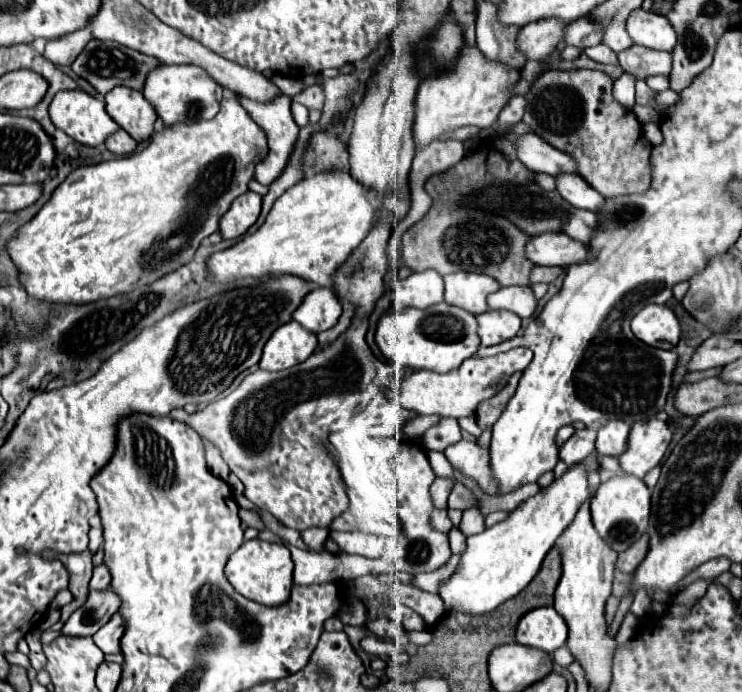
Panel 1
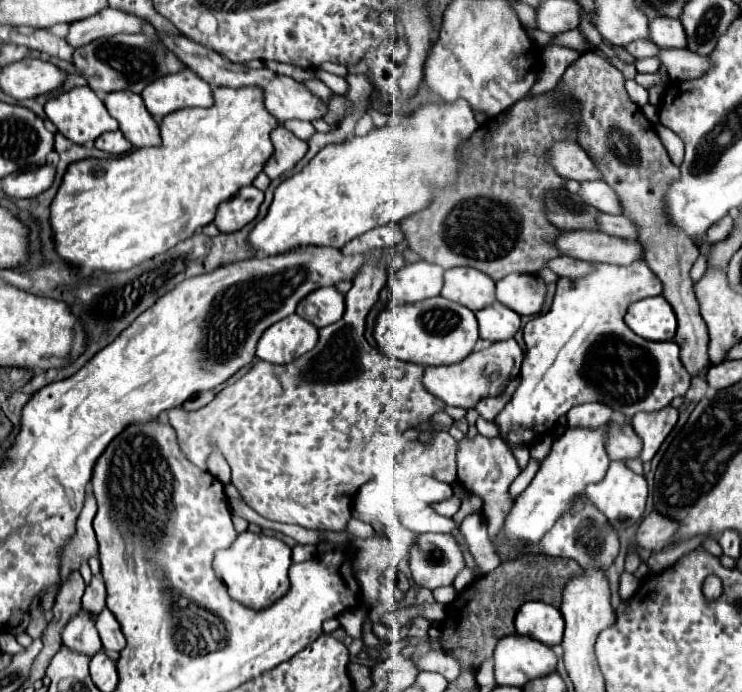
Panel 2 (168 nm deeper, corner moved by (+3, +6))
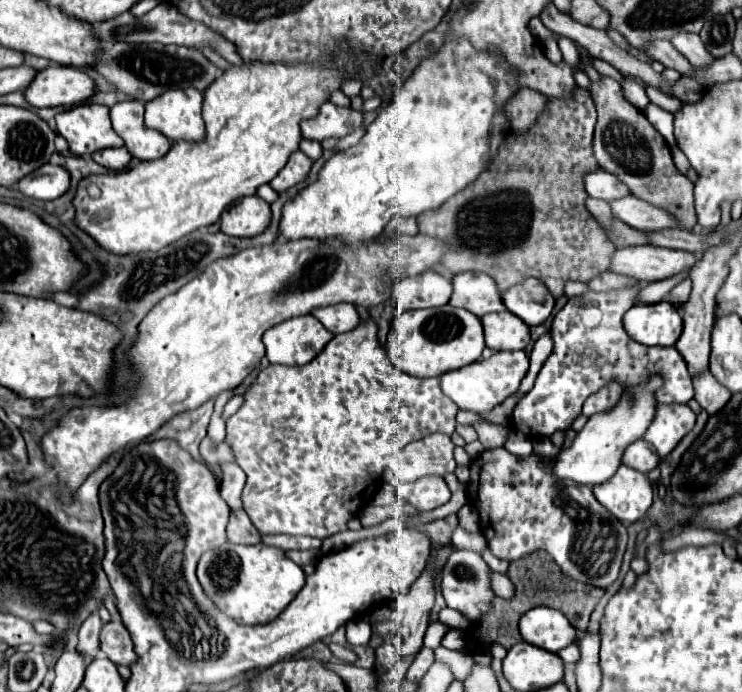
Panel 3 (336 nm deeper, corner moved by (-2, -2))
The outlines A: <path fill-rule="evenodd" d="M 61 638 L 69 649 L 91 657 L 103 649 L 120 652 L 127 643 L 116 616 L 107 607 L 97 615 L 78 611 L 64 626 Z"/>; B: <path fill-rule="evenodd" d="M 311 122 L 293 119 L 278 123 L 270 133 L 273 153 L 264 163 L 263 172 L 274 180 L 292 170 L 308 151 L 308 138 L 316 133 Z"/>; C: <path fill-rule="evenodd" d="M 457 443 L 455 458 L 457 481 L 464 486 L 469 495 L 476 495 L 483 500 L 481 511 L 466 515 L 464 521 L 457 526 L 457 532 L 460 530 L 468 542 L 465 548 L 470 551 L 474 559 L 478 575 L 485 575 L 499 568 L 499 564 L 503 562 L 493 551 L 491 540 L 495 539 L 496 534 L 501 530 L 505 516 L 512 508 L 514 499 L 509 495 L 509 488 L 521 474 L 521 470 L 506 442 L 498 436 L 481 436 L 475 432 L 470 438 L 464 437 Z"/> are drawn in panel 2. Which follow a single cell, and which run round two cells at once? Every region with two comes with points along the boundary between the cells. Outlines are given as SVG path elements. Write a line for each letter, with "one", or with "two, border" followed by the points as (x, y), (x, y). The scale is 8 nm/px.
A: two, border (97, 615), (95, 617), (95, 627), (103, 648)
B: two, border (282, 123), (298, 137), (306, 141)
C: two, border (480, 512), (486, 526), (490, 540)

